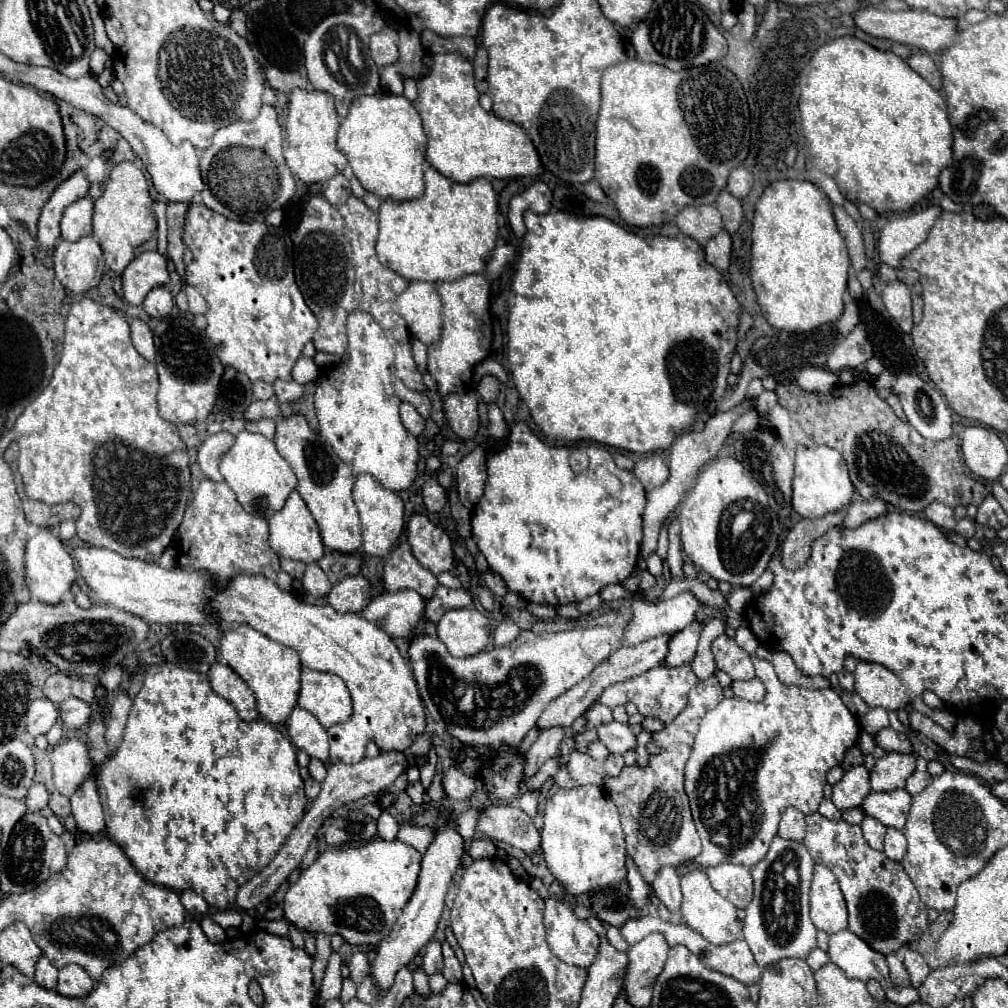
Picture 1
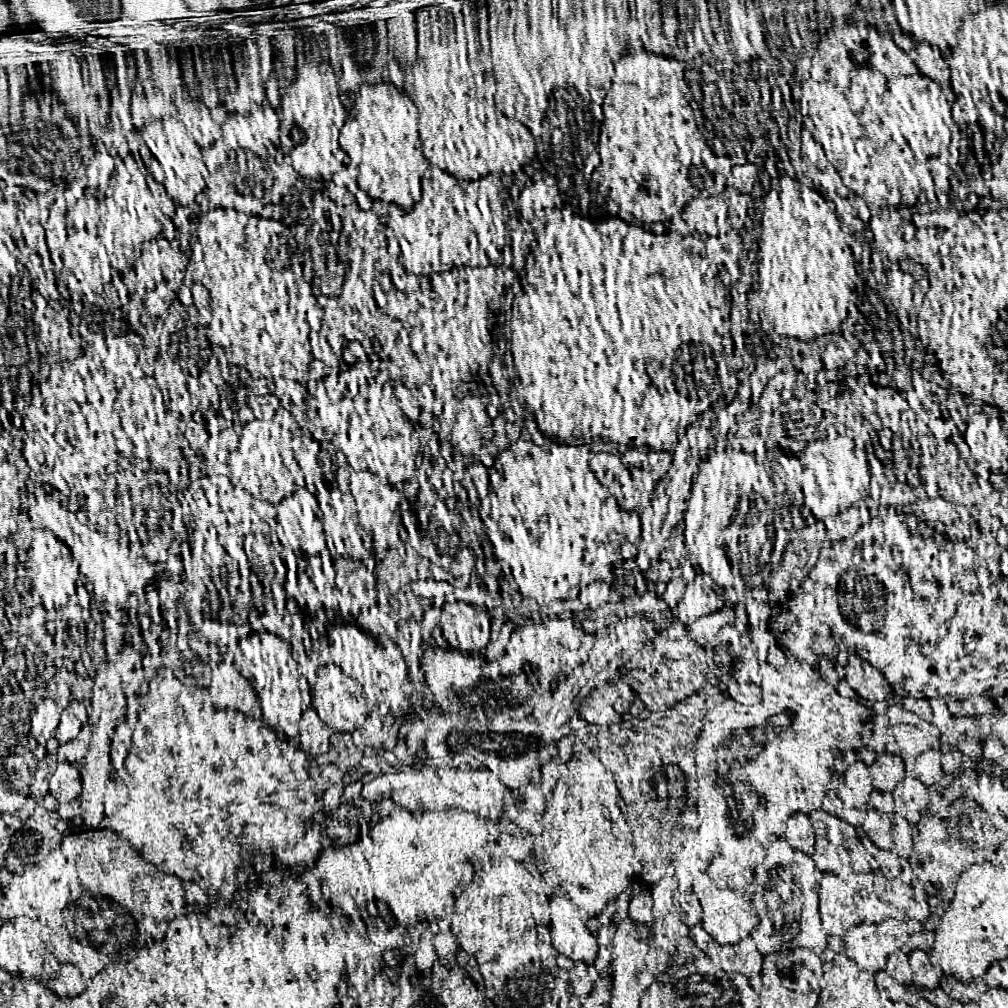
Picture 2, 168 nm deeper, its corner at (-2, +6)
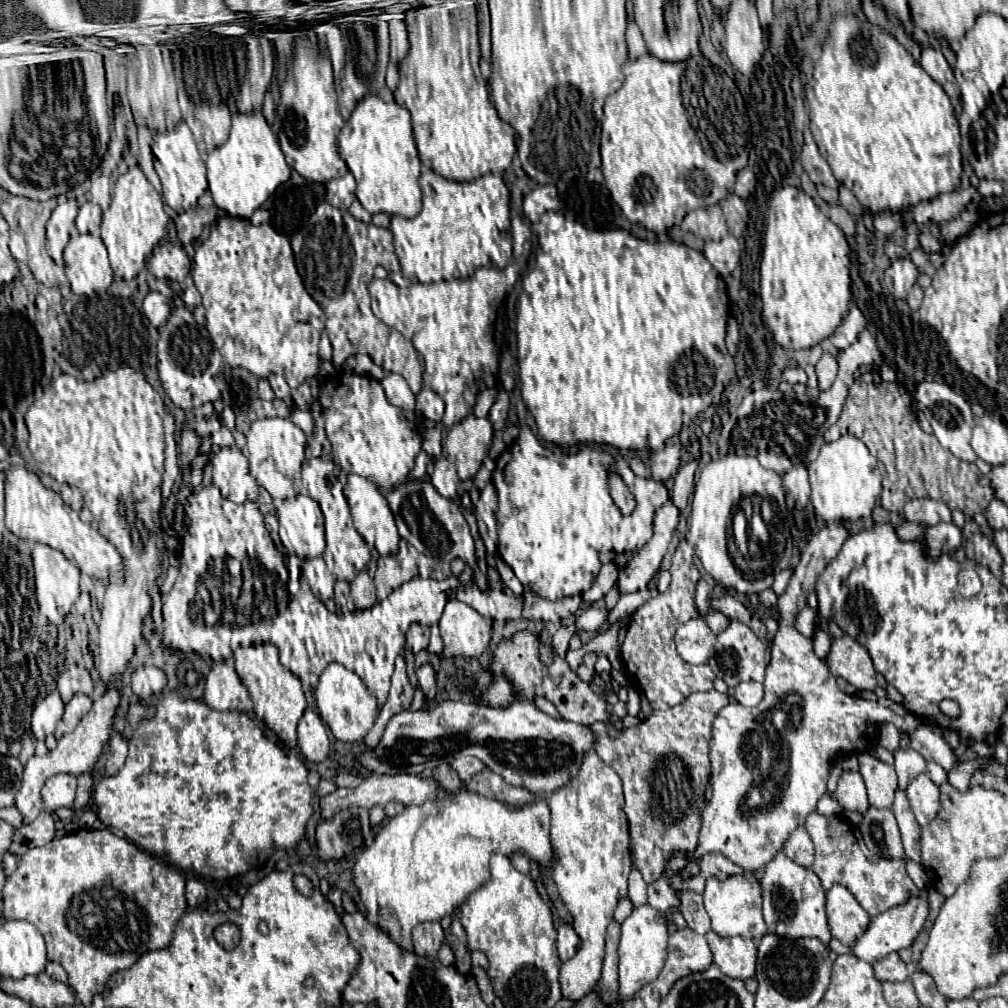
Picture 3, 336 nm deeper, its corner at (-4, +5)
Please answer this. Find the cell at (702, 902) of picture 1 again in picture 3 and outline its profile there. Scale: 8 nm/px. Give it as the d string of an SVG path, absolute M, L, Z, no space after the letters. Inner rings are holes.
M744 873L742 877L730 877L726 881L718 881L716 877L710 877L704 889L704 907L712 919L712 929L724 939L732 939L736 935L760 939L768 931L762 919L760 885L752 873Z

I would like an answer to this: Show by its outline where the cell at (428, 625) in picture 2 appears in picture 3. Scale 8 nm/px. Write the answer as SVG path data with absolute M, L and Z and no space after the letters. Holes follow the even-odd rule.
M414 623L414 625L408 629L406 647L410 647L414 653L418 653L420 649L426 649L426 647L428 647L428 637L430 637L430 627Z

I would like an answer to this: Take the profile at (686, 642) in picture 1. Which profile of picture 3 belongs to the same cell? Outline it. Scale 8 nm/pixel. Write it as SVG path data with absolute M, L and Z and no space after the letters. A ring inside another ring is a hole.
M712 611L712 613L708 613L708 615L706 615L706 625L712 629L712 633L714 633L714 635L718 635L720 631L724 631L724 629L726 629L728 619L726 619L722 613Z

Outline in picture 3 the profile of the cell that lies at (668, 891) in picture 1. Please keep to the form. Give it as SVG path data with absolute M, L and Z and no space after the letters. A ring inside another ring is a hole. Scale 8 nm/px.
M682 891L680 913L684 915L688 927L700 935L710 931L710 917L702 905L702 895L696 891Z

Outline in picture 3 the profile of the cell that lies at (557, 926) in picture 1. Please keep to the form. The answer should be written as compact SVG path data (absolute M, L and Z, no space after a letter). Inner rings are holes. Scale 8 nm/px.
M560 923L560 927L558 927L558 955L560 955L560 959L562 961L572 959L576 955L578 947L580 947L580 937L574 931L574 927L568 923Z

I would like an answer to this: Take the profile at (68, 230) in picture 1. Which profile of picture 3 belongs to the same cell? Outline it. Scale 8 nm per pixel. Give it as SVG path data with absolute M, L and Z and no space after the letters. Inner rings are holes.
M84 203L82 207L80 207L80 213L78 213L78 217L76 217L76 227L78 227L78 231L80 233L100 233L100 215L102 215L102 211L100 211L100 207L98 205L94 205L94 203Z

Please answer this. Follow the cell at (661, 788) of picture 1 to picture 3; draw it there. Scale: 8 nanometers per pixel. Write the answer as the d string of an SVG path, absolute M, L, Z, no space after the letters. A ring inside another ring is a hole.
M706 691L692 693L684 703L666 709L652 711L648 719L632 729L618 731L616 737L608 735L604 723L594 723L594 751L610 765L624 785L626 817L630 823L630 849L632 863L642 873L646 883L662 877L668 859L676 853L692 851L698 841L702 791L708 785L710 761L708 741L710 727L716 713L728 705L726 693Z

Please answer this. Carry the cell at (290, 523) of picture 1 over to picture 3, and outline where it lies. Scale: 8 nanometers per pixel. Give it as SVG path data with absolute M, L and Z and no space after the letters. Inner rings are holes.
M308 495L286 499L278 507L280 539L284 547L302 559L320 557L324 541L324 515L320 505Z

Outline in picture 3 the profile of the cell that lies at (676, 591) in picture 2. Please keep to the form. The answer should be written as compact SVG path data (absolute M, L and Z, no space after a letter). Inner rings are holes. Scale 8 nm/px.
M682 539L676 547L672 557L672 583L670 587L660 593L656 599L648 601L632 615L628 623L626 641L622 645L622 661L628 677L632 683L644 691L652 709L670 709L682 703L690 693L696 691L710 691L714 681L714 671L708 665L688 665L682 661L674 647L674 631L678 627L678 617L690 617L696 613L694 609L694 583L690 581L690 567L692 567L694 549Z

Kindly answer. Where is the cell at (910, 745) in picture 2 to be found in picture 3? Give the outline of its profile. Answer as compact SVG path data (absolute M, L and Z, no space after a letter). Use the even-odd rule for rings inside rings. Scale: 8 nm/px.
M920 725L916 731L908 733L908 739L910 739L910 747L918 751L926 761L936 761L946 771L952 769L952 765L956 763L956 757L952 749L946 745L946 741L942 739L942 735L932 733L926 725Z

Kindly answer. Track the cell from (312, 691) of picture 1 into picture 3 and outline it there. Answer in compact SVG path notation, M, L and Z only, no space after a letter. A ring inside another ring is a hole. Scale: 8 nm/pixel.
M340 663L328 665L320 675L314 697L316 697L316 705L318 705L318 713L320 713L322 721L330 727L330 731L334 733L336 739L340 739L344 743L364 741L366 733L374 725L378 707L376 707L376 699L370 695L368 687L354 671L348 671Z

